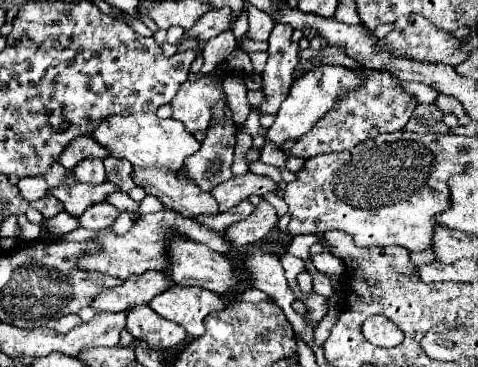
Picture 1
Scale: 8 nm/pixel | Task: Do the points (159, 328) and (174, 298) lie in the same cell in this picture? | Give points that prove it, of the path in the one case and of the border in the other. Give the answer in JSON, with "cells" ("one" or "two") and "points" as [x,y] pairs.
{"cells":"two","points":[[149,305],[162,318],[183,326],[189,338]]}

